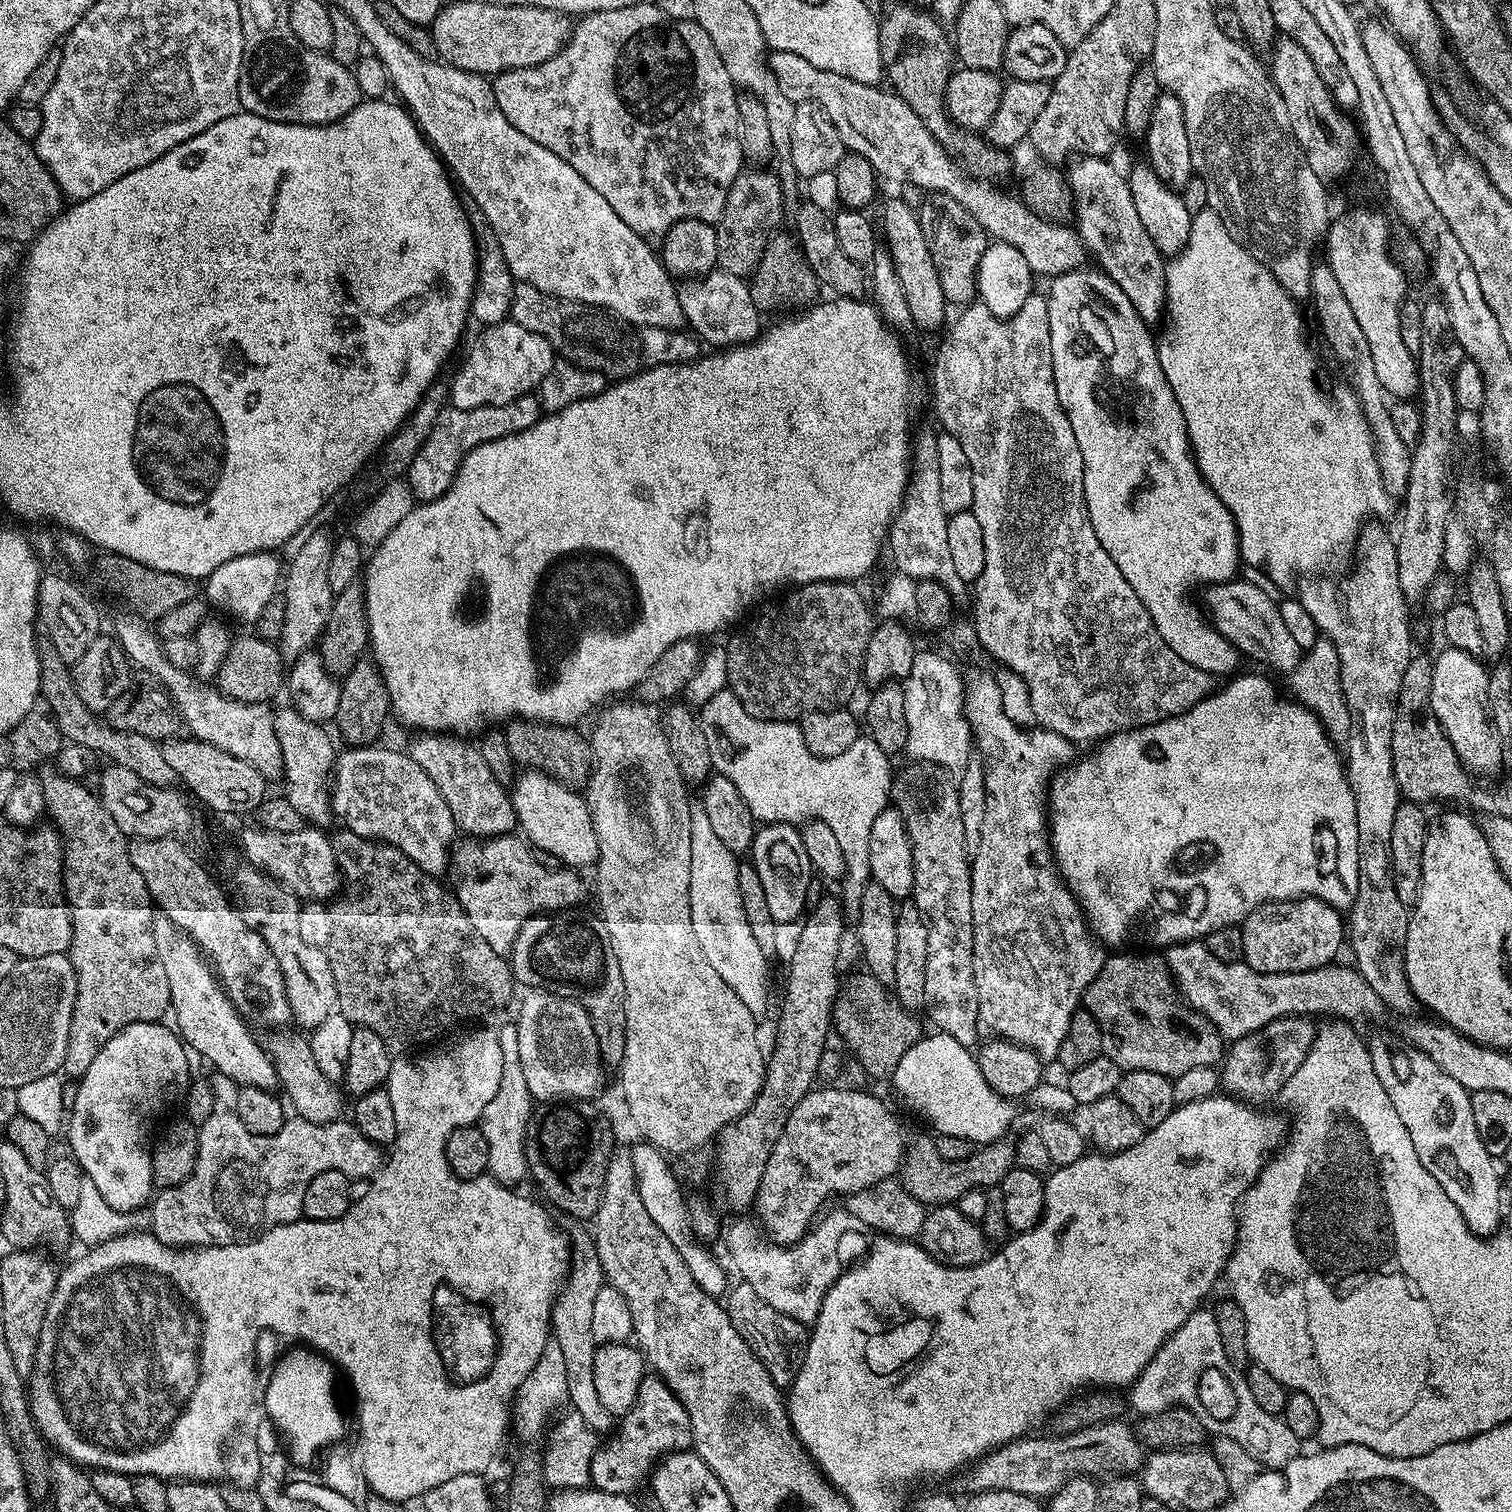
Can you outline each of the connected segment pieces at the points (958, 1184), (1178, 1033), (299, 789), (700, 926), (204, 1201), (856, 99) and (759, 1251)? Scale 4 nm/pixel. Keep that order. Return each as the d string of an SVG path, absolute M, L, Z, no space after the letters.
M920 1136L916 1141L907 1145L904 1153L904 1163L900 1166L898 1179L904 1189L914 1198L918 1198L925 1206L939 1206L952 1204L960 1199L962 1194L979 1188L988 1189L999 1185L1006 1173L1014 1167L1016 1162L1016 1146L1011 1139L993 1139L979 1150L960 1161L946 1161L939 1156L935 1143L931 1139Z
M1109 955L1104 961L1102 970L1098 970L1098 974L1094 978L1094 982L1090 982L1088 989L1084 991L1082 997L1083 1011L1089 1012L1091 1016L1098 1022L1098 1026L1102 1030L1102 1046L1104 1047L1103 1055L1109 1056L1121 1070L1124 1072L1133 1072L1134 1070L1154 1070L1154 1074L1162 1074L1169 1078L1175 1078L1186 1074L1186 1070L1194 1070L1198 1066L1216 1066L1221 1063L1222 1057L1226 1052L1226 1041L1220 1035L1220 1031L1215 1028L1199 1012L1192 1011L1191 1008L1182 1003L1181 997L1178 995L1178 989L1172 979L1172 974L1168 970L1168 965L1163 959L1160 960L1156 956L1112 956Z
M295 707L275 709L272 725L276 731L276 741L280 747L282 780L288 783L286 798L302 814L302 818L312 826L325 826L334 820L330 795L330 773L333 771L338 748L328 737L328 728L310 722L297 712Z
M693 803L690 810L690 922L698 937L698 946L702 946L702 954L706 954L706 962L718 970L722 982L742 998L746 1010L760 1022L768 1012L770 962L763 956L746 922L738 870L737 853L726 850L726 845L719 840L703 803Z
M216 1074L213 1075L213 1077L211 1077L210 1083L214 1090L214 1110L210 1110L210 1118L206 1118L206 1122L199 1125L198 1158L194 1162L194 1170L188 1175L186 1182L182 1182L173 1188L159 1189L150 1204L150 1209L152 1208L152 1228L150 1227L150 1232L151 1235L156 1236L162 1243L168 1244L171 1248L191 1248L193 1246L213 1248L214 1246L226 1246L227 1244L247 1242L259 1236L261 1232L268 1232L274 1226L292 1224L294 1221L301 1219L302 1197L306 1195L306 1186L310 1186L310 1182L314 1182L314 1178L318 1178L318 1174L322 1174L326 1170L342 1170L348 1176L349 1180L359 1182L359 1180L364 1179L364 1181L367 1181L380 1171L382 1167L381 1145L370 1142L357 1130L355 1123L348 1121L347 1124L347 1119L344 1118L335 1120L330 1124L315 1124L309 1120L297 1119L295 1121L296 1132L285 1130L273 1136L250 1134L250 1130L246 1130L246 1126L242 1126L242 1118L238 1118L238 1085L236 1085L229 1076Z
M773 51L767 57L767 61L772 68L772 73L778 78L778 86L781 87L782 94L786 94L786 98L790 98L790 102L795 104L816 104L824 109L824 113L828 115L831 124L842 139L845 149L862 154L864 158L869 159L881 179L910 184L922 188L924 192L945 193L948 197L954 198L970 211L978 226L982 226L982 230L987 232L993 241L1009 244L1014 246L1014 250L1021 252L1022 258L1026 258L1026 266L1030 266L1030 270L1037 277L1055 278L1064 272L1075 272L1085 267L1086 249L1071 227L1060 222L1038 218L1038 214L1030 211L1019 195L1006 196L993 181L977 180L963 174L956 160L948 155L944 147L918 118L918 114L914 114L914 110L910 110L910 106L906 106L906 102L901 96L896 95L895 91L866 82L854 82L854 78L842 78L842 74L818 70L818 66L806 62L806 58L802 58L799 54Z
M832 1216L829 1220L821 1219L805 1232L799 1242L787 1246L766 1242L761 1229L753 1221L752 1225L750 1221L740 1219L744 1218L736 1218L724 1236L732 1264L740 1271L739 1279L754 1286L754 1294L770 1302L774 1310L805 1326L816 1323L822 1298L826 1298L830 1286L844 1271L846 1262L859 1261L867 1253L870 1243L869 1233L851 1218L839 1220Z

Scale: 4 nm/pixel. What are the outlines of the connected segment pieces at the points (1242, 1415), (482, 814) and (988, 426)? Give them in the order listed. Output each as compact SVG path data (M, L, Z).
M1204 1311L1192 1312L1130 1385L1130 1408L1140 1412L1141 1417L1158 1415L1177 1406L1188 1408L1201 1420L1205 1432L1230 1437L1242 1450L1254 1454L1265 1469L1287 1468L1301 1451L1302 1441L1281 1417L1268 1414L1254 1402L1245 1373L1226 1358L1215 1311Z
M426 732L415 736L408 746L409 756L434 780L461 833L475 839L492 839L515 831L516 812L511 795L496 780L475 743L451 733Z
M1039 294L1028 296L1020 309L1007 318L993 316L992 311L982 302L973 302L961 312L964 313L953 322L952 329L950 324L943 333L944 341L941 342L940 349L936 352L936 361L932 364L932 400L936 403L936 416L941 424L939 427L954 438L958 438L966 458L970 461L970 470L974 474L974 502L970 510L974 518L978 518L978 523L982 526L982 539L986 541L986 566L982 566L982 574L974 582L974 627L979 647L984 647L997 660L997 665L1008 668L1024 679L1035 723L1073 742L1099 742L1115 732L1145 728L1171 716L1189 712L1198 702L1212 695L1214 677L1206 670L1198 670L1198 666L1190 666L1190 662L1182 662L1182 658L1178 658L1178 654L1174 654L1174 650L1166 646L1146 606L1142 606L1138 594L1130 590L1130 582L1122 578L1122 570L1114 566L1114 558L1110 558L1110 554L1102 550L1102 542L1098 542L1098 534L1094 534L1094 526L1090 522L1084 497L1082 450L1078 450L1074 430L1070 430L1070 418L1066 418L1058 402L1058 390L1054 386L1054 366L1050 350L1050 310L1047 299Z

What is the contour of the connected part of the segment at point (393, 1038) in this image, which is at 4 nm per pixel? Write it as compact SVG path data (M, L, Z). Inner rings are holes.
M347 830L331 833L332 853L336 859L336 866L342 877L342 887L338 895L328 904L330 914L330 942L327 946L328 961L330 962L330 974L334 974L334 986L336 987L336 1002L339 1015L346 1017L357 1028L369 1028L382 1038L388 1051L393 1054L408 1054L419 1044L428 1044L435 1036L443 1034L447 1028L455 1026L459 1020L472 1020L475 1016L484 1016L487 1012L496 1012L504 1008L512 1000L512 988L514 989L514 977L509 961L505 957L494 954L494 949L483 940L482 934L470 926L470 918L462 910L455 895L451 891L444 892L441 881L430 875L422 866L418 866L402 850L394 846L384 844L381 840L371 840L365 836L359 836Z

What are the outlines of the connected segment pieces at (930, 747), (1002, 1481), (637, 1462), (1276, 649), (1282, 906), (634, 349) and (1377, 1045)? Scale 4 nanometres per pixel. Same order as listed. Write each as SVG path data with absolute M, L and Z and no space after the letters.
M918 654L914 658L913 669L910 670L904 684L906 726L908 727L907 755L912 755L916 762L943 768L952 778L959 778L964 773L969 758L974 754L974 737L968 725L968 719L964 717L964 681L962 672L960 676L959 670L946 657Z
M1120 1418L1106 1420L1103 1424L1092 1424L1063 1434L1021 1436L1019 1440L1011 1440L1009 1444L981 1456L959 1477L960 1484L968 1494L1010 1490L1017 1494L1050 1498L1075 1476L1112 1478L1117 1474L1139 1473L1146 1459L1146 1449L1135 1431L1122 1421Z
M644 1374L640 1377L632 1409L624 1413L610 1438L612 1444L601 1443L590 1462L590 1484L598 1492L622 1496L631 1493L631 1488L638 1487L643 1480L645 1483L665 1456L692 1448L690 1414L686 1414L686 1406L682 1406L663 1378Z
M1233 578L1225 583L1209 587L1205 592L1208 592L1205 594L1204 600L1208 603L1206 612L1211 623L1220 631L1222 638L1226 638L1238 649L1241 657L1253 656L1258 663L1265 664L1266 667L1273 668L1276 672L1284 672L1284 674L1292 673L1300 665L1302 650L1298 646L1298 642L1294 642L1293 636L1286 631L1279 603L1275 599L1272 601L1273 597L1269 593L1243 578Z
M1315 898L1277 900L1261 904L1239 925L1242 930L1243 963L1259 972L1301 972L1333 963L1346 940L1341 913Z
M517 283L512 290L510 318L515 324L526 326L526 330L542 334L542 338L550 342L557 357L567 358L582 368L600 372L609 381L624 380L641 371L642 353L637 333L625 321L607 311L590 308L574 300L559 300L538 290L538 286Z
M1376 1036L1373 1040L1370 1040L1372 1065L1378 1074L1378 1082L1382 1082L1386 1094L1390 1098L1390 1102L1394 1102L1394 1110L1398 1110L1398 1118L1402 1118L1402 1126L1406 1126L1406 1130L1410 1130L1410 1142L1414 1142L1414 1150L1417 1151L1418 1160L1422 1162L1422 1166L1426 1166L1426 1170L1430 1170L1430 1174L1434 1174L1438 1186L1442 1186L1442 1190L1446 1190L1446 1196L1450 1198L1450 1202L1454 1202L1454 1206L1458 1206L1458 1210L1462 1214L1462 1218L1470 1231L1476 1233L1481 1238L1487 1238L1501 1227L1500 1172L1496 1169L1497 1161L1486 1150L1486 1146L1482 1146L1482 1138L1478 1138L1478 1126L1474 1122L1472 1097L1467 1088L1463 1088L1458 1082L1454 1082L1454 1078L1450 1078L1450 1074L1446 1074L1446 1070L1442 1070L1442 1066L1438 1066L1438 1062L1434 1062L1434 1058L1430 1058L1425 1052L1420 1052L1419 1049L1412 1047L1411 1044L1405 1042L1403 1039L1395 1039L1387 1040L1384 1036Z

